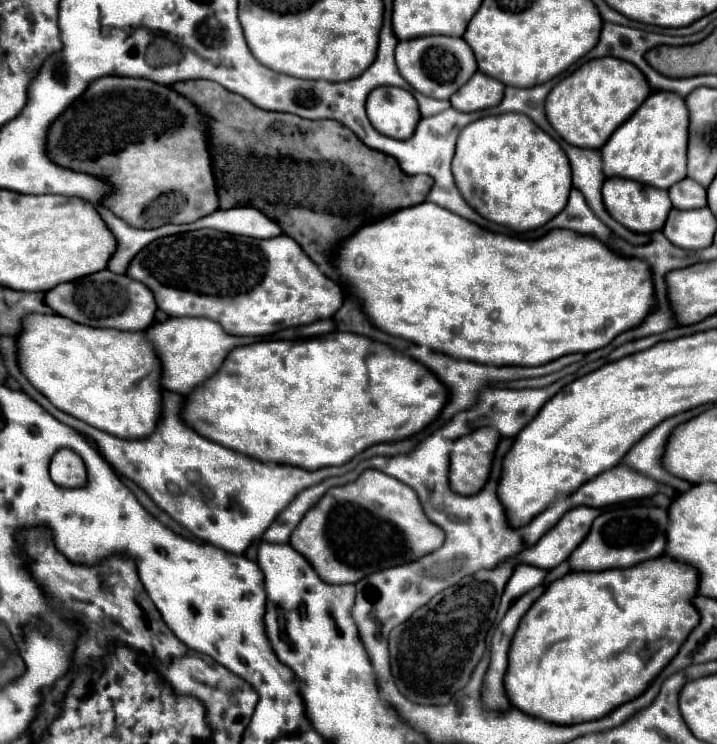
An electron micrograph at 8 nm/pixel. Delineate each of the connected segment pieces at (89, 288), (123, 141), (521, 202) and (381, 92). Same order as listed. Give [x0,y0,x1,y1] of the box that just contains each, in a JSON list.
[[45,269,155,331],[45,77,217,229],[453,113,571,233],[367,87,421,139]]

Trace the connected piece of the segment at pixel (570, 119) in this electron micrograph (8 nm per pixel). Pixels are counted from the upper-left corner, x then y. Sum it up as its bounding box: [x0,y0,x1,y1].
[545,57,651,149]

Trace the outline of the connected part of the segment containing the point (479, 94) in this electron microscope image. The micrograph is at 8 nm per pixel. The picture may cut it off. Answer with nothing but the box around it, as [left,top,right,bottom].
[451,73,505,111]

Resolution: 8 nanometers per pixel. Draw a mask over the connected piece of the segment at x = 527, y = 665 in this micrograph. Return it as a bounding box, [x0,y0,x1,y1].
[503,557,699,725]

